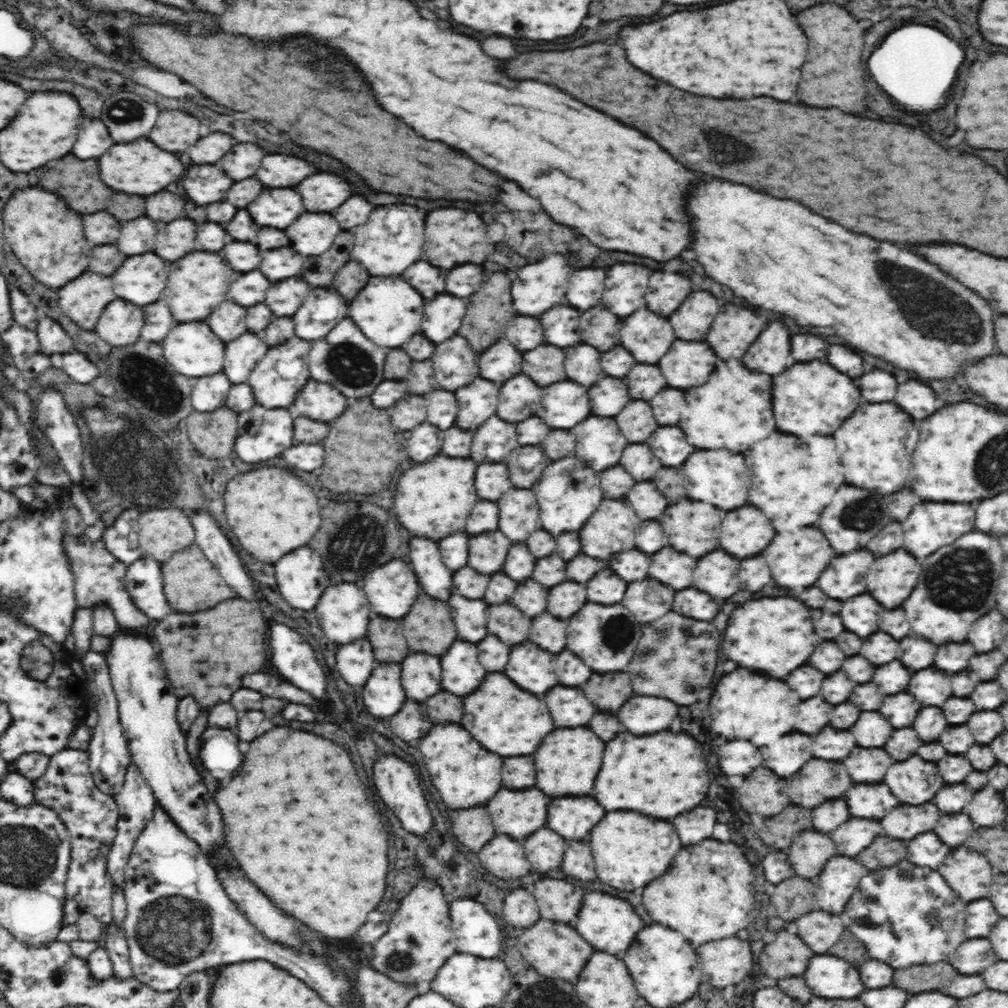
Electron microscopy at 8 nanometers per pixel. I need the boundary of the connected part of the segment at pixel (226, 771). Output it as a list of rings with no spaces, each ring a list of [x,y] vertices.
[[[210,728],[200,738],[200,757],[203,767],[214,778],[224,780],[234,776],[244,760],[244,754],[238,750],[236,731],[223,728]]]

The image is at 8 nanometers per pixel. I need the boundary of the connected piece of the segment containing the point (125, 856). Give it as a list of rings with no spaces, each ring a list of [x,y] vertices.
[[[130,764],[127,768],[122,790],[113,797],[118,805],[119,819],[116,837],[114,837],[112,846],[107,852],[106,870],[112,879],[115,891],[123,890],[125,886],[125,866],[130,858],[130,854],[132,854],[134,843],[139,835],[142,834],[142,830],[144,830],[149,820],[152,820],[153,812],[158,808],[158,804],[153,795],[153,790],[134,764]]]

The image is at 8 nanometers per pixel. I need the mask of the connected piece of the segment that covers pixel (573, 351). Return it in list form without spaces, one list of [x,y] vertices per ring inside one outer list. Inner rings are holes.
[[[578,344],[572,348],[564,348],[564,352],[566,352],[564,368],[570,380],[582,386],[592,386],[594,382],[598,382],[598,378],[602,376],[602,368],[600,352],[594,346]]]

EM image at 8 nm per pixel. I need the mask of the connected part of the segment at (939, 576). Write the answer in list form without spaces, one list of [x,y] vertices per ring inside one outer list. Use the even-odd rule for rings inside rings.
[[[970,532],[924,560],[918,584],[902,608],[912,630],[930,642],[964,642],[972,622],[996,608],[998,578],[1002,578],[1002,546],[998,538]]]

